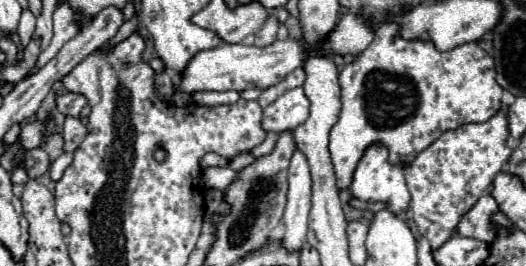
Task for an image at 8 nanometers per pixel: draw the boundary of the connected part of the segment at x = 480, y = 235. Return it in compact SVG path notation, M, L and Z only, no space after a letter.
M486 193L478 199L478 203L460 219L460 223L456 225L456 233L462 237L470 237L470 239L478 239L484 243L492 243L496 233L490 225L490 215L498 211L496 201Z

